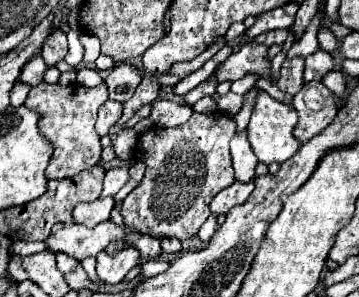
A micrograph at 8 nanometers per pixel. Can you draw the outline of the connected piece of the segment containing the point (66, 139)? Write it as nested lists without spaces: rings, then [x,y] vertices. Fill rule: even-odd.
[[[41,83],[29,91],[25,107],[39,113],[41,117],[39,131],[53,147],[53,155],[45,171],[47,179],[73,177],[93,167],[101,159],[101,145],[99,145],[99,135],[95,131],[95,121],[97,121],[97,111],[105,101],[107,101],[105,83],[95,89],[83,87],[79,83],[71,83],[67,87]]]

